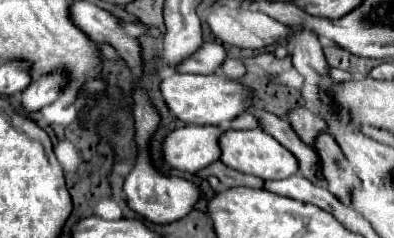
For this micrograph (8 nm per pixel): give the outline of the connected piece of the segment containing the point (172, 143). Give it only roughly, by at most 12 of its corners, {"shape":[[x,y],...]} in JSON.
{"shape":[[183,126],[163,142],[169,166],[199,172],[221,158],[221,126]]}

